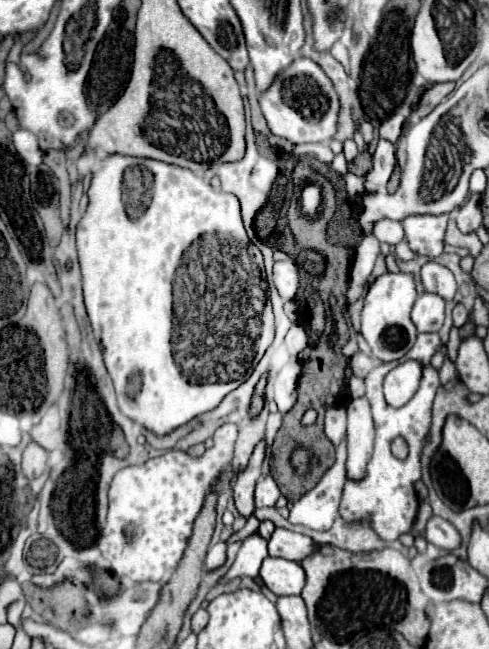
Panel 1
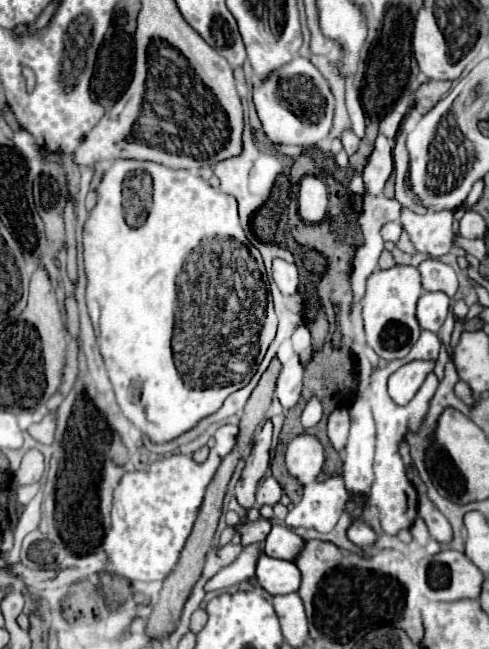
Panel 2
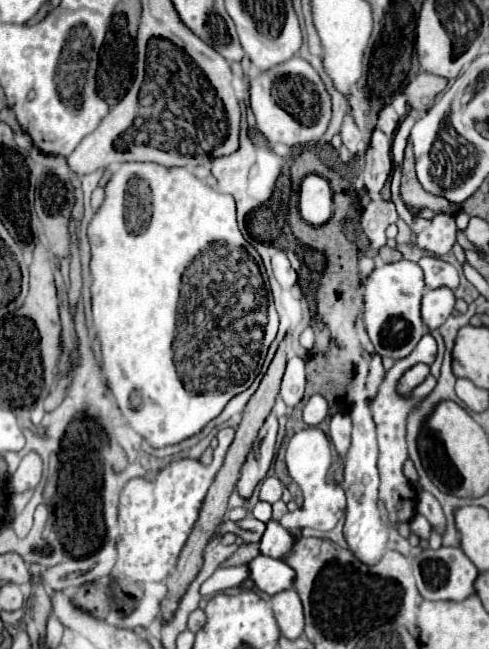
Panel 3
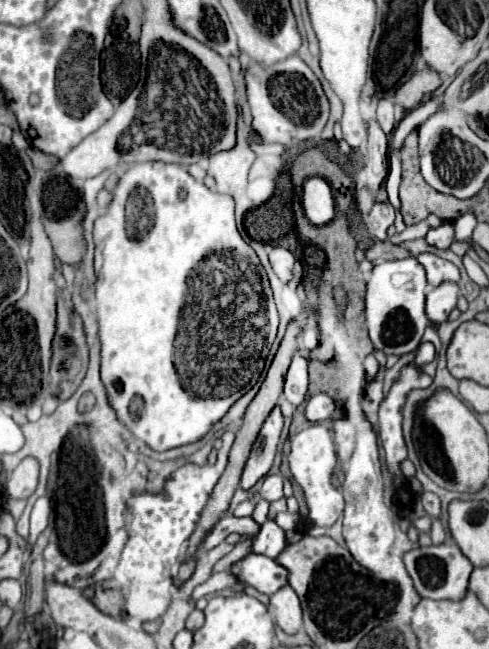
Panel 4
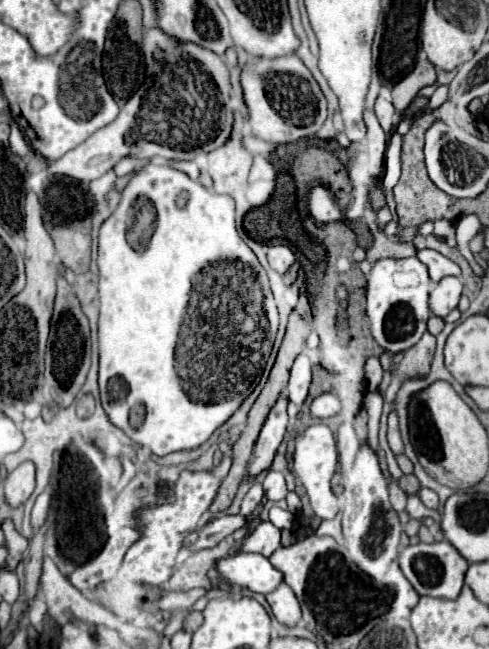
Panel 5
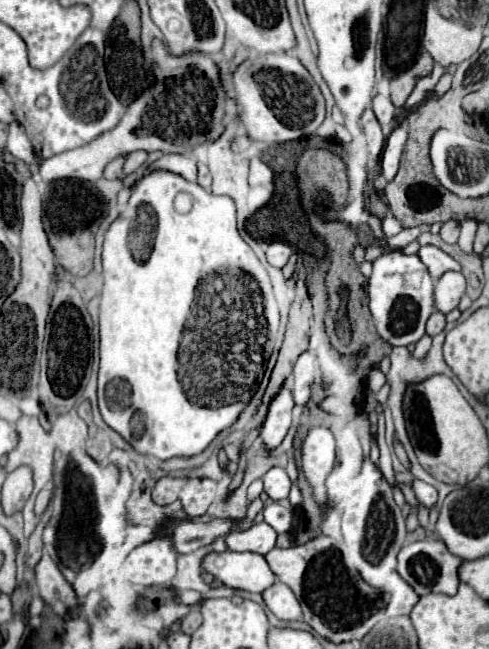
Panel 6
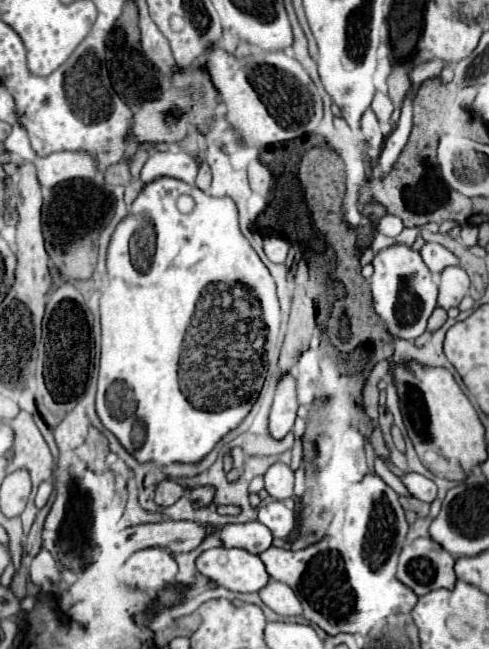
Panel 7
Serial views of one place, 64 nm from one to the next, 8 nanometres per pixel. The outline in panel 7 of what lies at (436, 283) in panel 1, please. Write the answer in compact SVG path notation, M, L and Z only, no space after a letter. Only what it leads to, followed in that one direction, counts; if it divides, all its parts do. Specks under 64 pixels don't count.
M434 242L424 244L422 250L420 250L420 254L422 254L422 260L430 268L432 274L440 274L448 266L460 266L458 258L450 250L446 250L444 246L434 244Z

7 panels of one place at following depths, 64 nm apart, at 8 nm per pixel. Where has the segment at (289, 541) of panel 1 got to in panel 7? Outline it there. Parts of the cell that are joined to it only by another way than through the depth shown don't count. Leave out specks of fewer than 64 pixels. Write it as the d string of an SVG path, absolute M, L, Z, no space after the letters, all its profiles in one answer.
M260 522L226 524L218 528L218 536L226 548L240 548L252 554L262 554L272 546L272 532Z

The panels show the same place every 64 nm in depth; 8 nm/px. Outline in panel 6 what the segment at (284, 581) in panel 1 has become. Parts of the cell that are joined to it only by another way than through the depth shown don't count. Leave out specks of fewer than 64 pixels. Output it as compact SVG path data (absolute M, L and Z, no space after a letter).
M222 552L204 558L204 570L214 574L224 586L246 592L264 592L276 582L264 556L254 552Z

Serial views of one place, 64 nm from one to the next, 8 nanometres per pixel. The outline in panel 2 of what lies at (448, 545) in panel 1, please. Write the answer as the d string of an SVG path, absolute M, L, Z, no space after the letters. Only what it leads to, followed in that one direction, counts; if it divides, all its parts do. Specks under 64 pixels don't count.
M426 494L420 496L420 502L418 502L418 514L422 516L422 520L426 522L428 526L428 532L430 532L430 538L440 542L440 544L448 544L452 542L452 526L450 522L434 508L434 504L428 500Z

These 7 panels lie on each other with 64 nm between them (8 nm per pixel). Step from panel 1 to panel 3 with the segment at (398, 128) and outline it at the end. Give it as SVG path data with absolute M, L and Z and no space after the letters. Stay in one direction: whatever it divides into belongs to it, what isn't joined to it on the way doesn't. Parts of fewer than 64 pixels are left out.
M392 104L384 106L382 112L380 112L380 116L378 116L378 128L380 128L384 134L392 136L394 130L398 128L398 124L400 124L400 116L398 116L398 112L394 110L394 106L392 106Z

